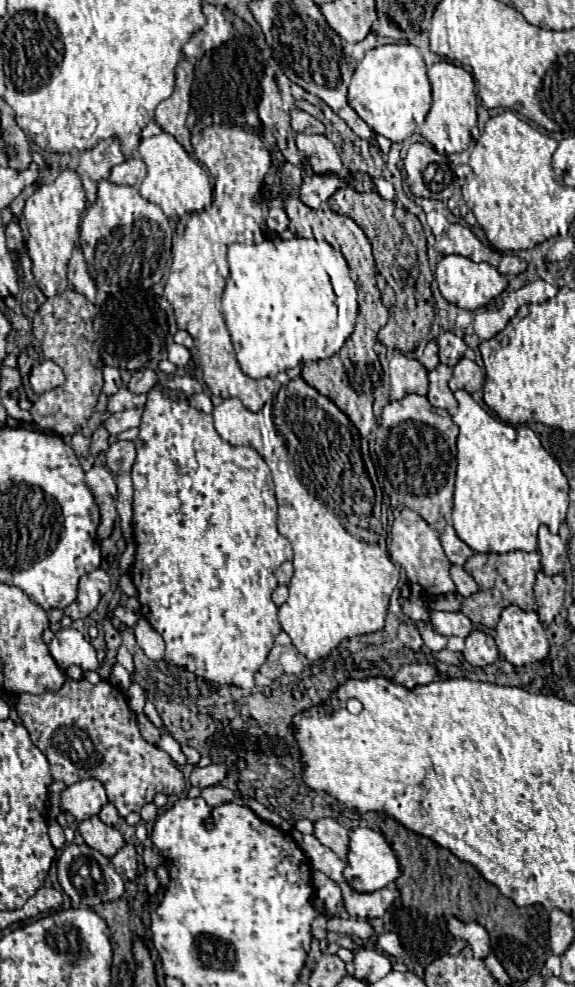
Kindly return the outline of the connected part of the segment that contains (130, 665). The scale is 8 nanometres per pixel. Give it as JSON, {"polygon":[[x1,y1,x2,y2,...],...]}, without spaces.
{"polygon":[[124,645,118,649,118,655,116,655,116,659,118,659,118,663,120,663,122,667,126,667,126,669,128,669,128,673,130,673,130,679,132,679,132,681,136,681,136,679,134,679,134,661,132,661,132,655,128,653,128,649,126,649]]}

